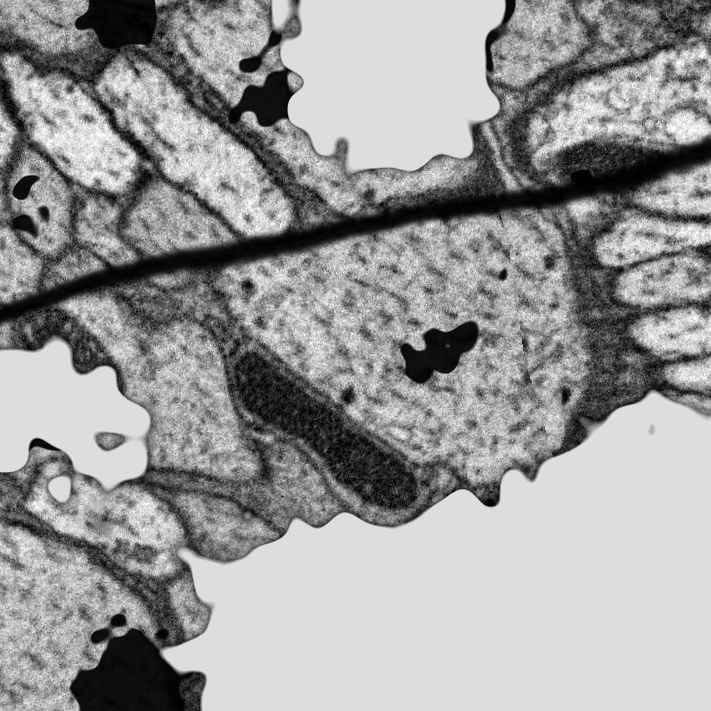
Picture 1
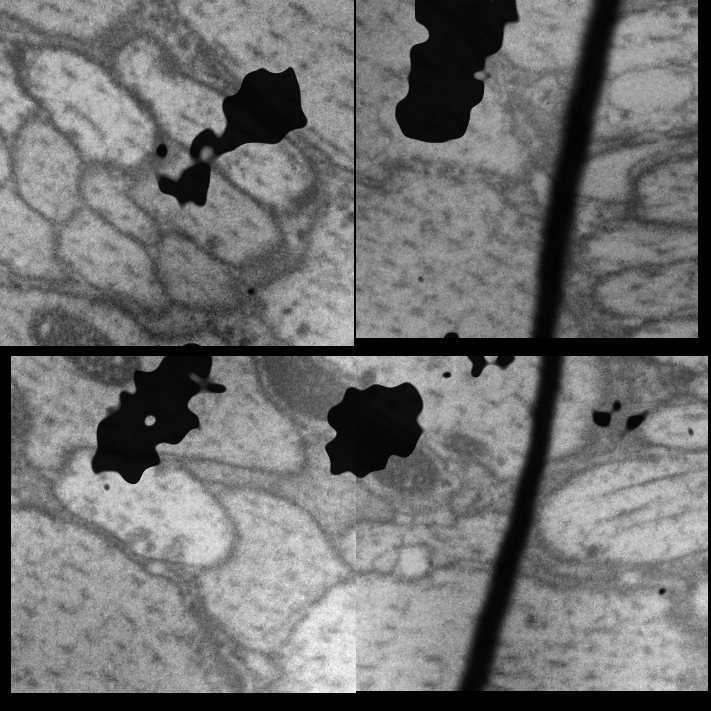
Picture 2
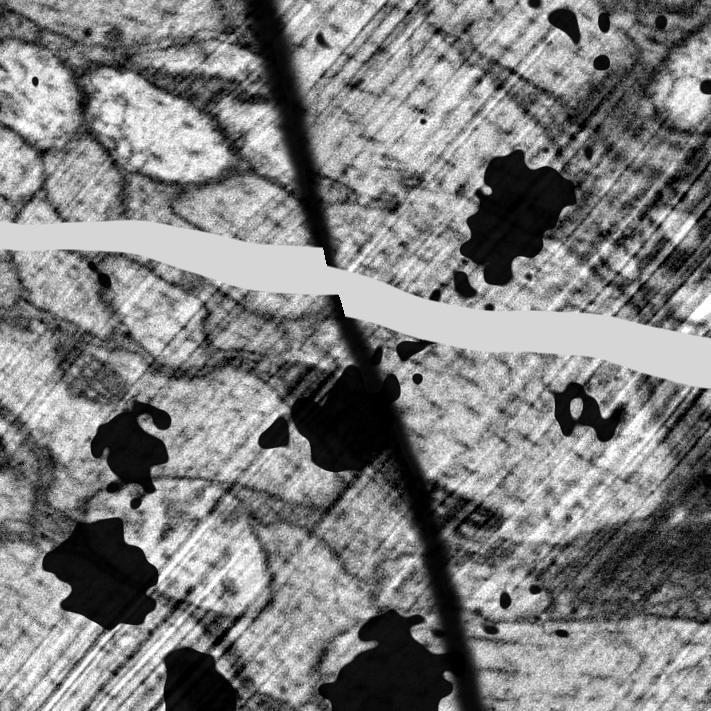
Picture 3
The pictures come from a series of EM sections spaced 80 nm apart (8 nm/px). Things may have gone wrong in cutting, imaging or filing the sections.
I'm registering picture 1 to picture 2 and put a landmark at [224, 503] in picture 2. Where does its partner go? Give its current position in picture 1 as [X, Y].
[204, 520]

